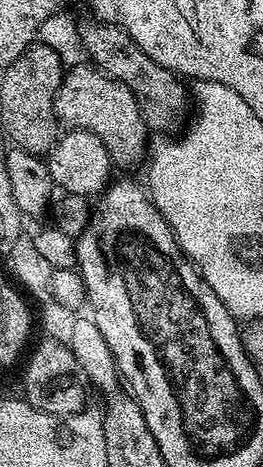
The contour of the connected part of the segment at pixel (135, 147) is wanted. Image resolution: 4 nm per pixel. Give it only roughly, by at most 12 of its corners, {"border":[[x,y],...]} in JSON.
{"border":[[94,65],[55,97],[64,127],[98,136],[116,167],[142,163],[149,127],[133,92]]}

